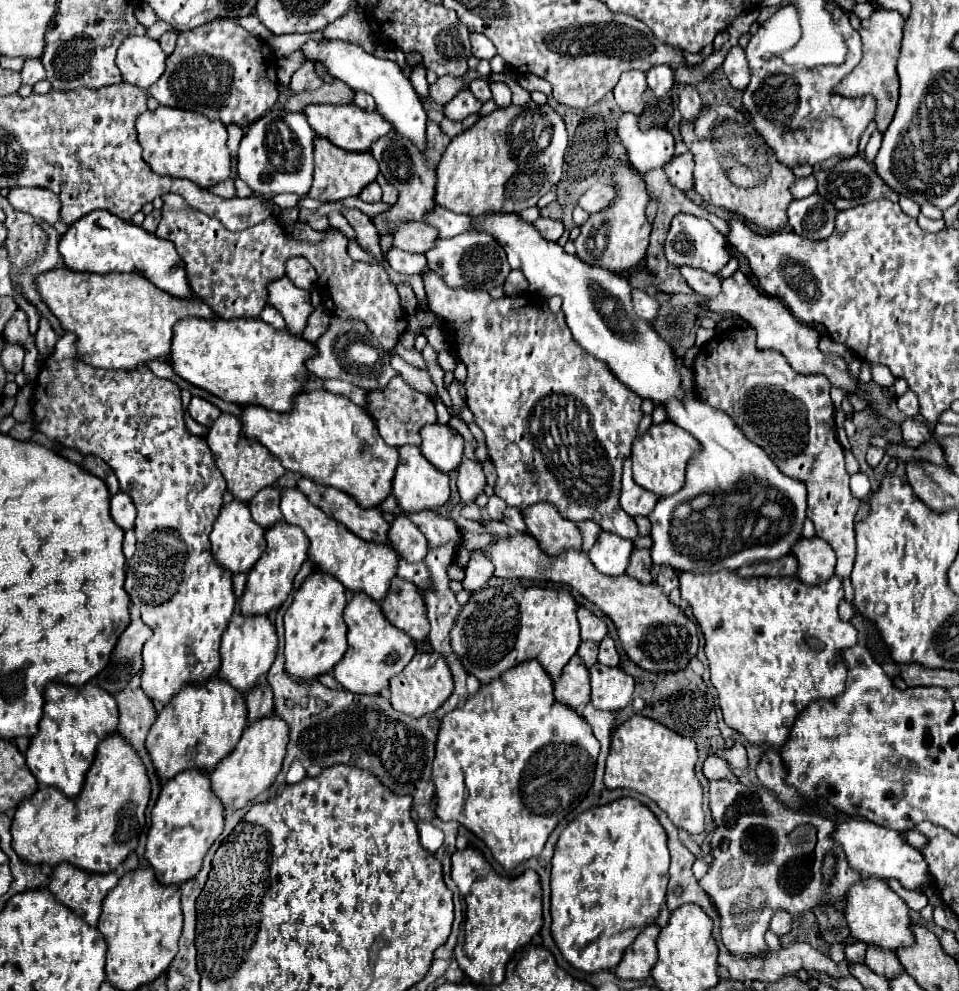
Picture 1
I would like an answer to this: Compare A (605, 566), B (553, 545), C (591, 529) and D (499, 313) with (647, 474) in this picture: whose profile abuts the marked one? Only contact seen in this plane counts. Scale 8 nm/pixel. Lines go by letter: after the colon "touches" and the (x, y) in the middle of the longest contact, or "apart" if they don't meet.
A: apart
B: apart
C: apart
D: touches (631, 446)

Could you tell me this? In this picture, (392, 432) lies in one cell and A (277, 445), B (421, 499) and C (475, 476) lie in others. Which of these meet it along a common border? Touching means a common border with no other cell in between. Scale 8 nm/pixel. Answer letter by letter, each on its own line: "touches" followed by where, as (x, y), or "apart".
A: touches (377, 430)
B: touches (409, 444)
C: apart

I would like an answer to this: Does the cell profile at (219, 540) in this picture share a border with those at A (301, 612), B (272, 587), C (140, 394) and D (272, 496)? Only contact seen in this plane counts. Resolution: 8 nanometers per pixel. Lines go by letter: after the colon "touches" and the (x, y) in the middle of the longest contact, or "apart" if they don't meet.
A: apart
B: touches (261, 554)
C: touches (210, 545)
D: touches (253, 519)

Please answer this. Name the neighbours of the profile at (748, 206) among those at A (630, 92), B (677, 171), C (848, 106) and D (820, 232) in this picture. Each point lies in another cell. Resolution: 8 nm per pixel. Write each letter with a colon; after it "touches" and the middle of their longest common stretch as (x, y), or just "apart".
A: apart
B: touches (693, 167)
C: touches (767, 144)
D: touches (787, 214)

